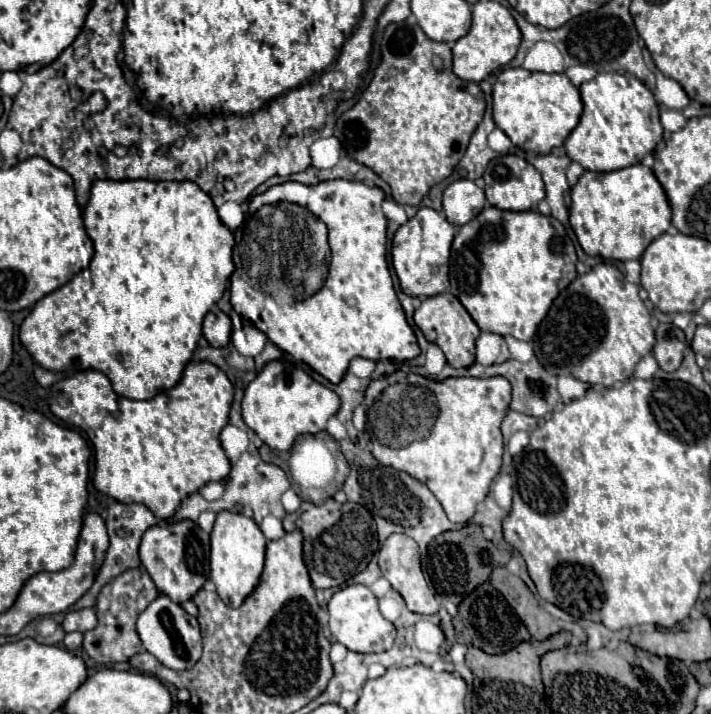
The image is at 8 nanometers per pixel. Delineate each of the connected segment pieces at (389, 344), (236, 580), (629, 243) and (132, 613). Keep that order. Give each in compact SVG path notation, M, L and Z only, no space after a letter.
M328 180L316 186L284 182L250 200L250 214L264 204L274 202L306 206L328 228L328 243L332 250L328 278L314 296L296 301L293 306L282 306L274 302L272 296L252 288L238 272L234 272L230 276L230 302L234 310L243 319L253 322L272 344L294 360L308 364L332 384L342 382L348 364L358 356L370 360L412 360L420 354L414 330L406 322L388 270L386 216L380 208L382 200L384 192L380 188L368 188L364 182L356 180Z
M224 510L224 512L218 512L216 516L210 540L212 540L210 578L216 584L218 596L230 608L238 608L260 582L260 574L264 570L264 554L266 554L264 534L260 532L260 528L252 518Z
M634 164L622 170L612 172L584 172L576 186L572 186L572 208L570 208L570 224L578 236L580 246L588 256L598 256L606 260L640 260L646 246L664 234L670 228L672 210L662 190L662 184L654 176L654 172L642 164Z
M144 568L128 570L118 578L114 578L110 584L106 584L96 604L98 626L84 634L84 650L88 652L88 656L100 664L114 664L114 662L128 662L134 654L144 652L144 646L136 632L136 620L138 614L142 614L142 610L146 610L146 606L156 596L158 590Z

